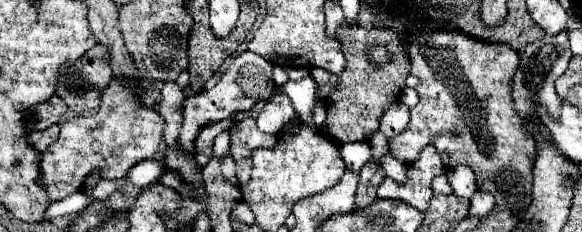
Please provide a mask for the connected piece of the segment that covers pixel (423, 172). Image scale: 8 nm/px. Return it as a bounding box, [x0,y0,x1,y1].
[377,144,445,210]

